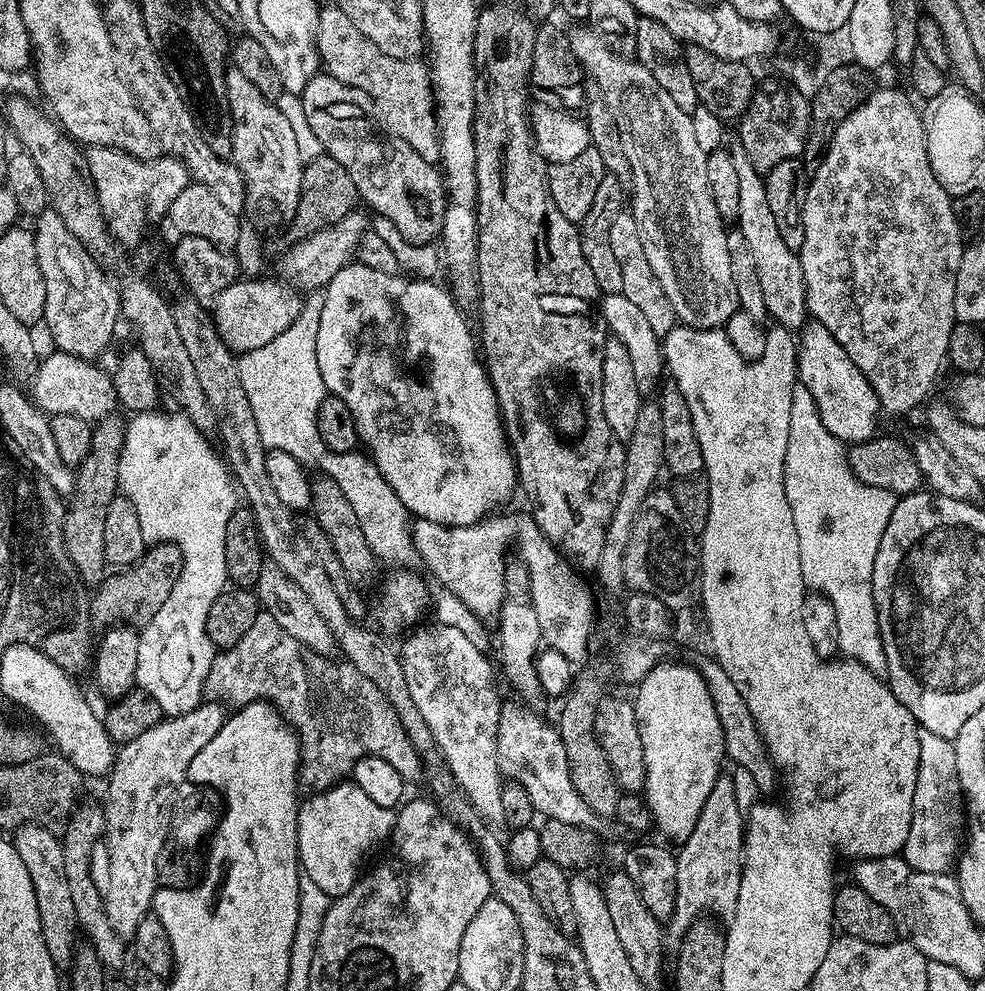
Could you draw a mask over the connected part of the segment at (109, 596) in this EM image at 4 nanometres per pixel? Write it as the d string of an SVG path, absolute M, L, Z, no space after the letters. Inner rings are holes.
M154 544L145 551L144 556L138 562L128 565L123 570L113 571L91 593L92 618L97 625L112 626L115 624L127 624L129 626L143 626L149 624L162 610L162 602L170 598L174 590L174 582L182 574L182 550L178 550L176 544Z

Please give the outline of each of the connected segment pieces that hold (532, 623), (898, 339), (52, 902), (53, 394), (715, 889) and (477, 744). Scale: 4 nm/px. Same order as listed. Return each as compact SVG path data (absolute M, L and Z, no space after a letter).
M527 571L505 573L503 606L496 618L500 632L500 662L506 677L510 678L517 690L525 696L523 699L536 700L542 695L536 659L543 639L541 623L538 622L536 607L532 604L531 580Z
M880 88L877 92L876 89L869 91L860 105L836 127L828 146L828 153L817 166L816 177L811 177L808 186L808 197L804 200L804 241L798 249L808 311L815 323L826 326L826 330L830 330L830 334L838 338L842 350L850 354L854 366L858 366L858 370L862 370L862 374L868 377L868 385L876 391L885 413L912 412L920 403L923 405L929 399L928 391L931 390L940 367L946 364L952 325L956 320L956 311L952 305L956 293L956 275L966 247L965 241L960 241L962 224L956 215L953 197L948 197L951 196L949 189L940 183L940 177L932 169L928 157L928 137L921 113L920 116L916 113L915 106L898 89Z
M26 824L15 829L11 837L12 845L18 850L18 858L26 866L30 874L30 882L34 882L34 898L38 898L38 918L42 922L42 938L46 938L46 950L50 950L50 958L55 962L57 969L68 970L72 966L72 955L78 947L78 925L74 914L74 902L70 898L70 882L66 882L66 858L64 845L58 839L57 833L39 824Z
M52 350L48 357L41 359L36 373L30 377L30 395L32 401L49 417L58 414L78 414L93 422L113 415L117 411L116 387L111 375L99 368L99 363L71 356L59 350Z
M721 774L714 782L714 790L710 790L710 798L706 798L706 806L702 806L702 814L698 814L698 822L690 834L679 845L676 857L676 905L671 920L667 921L666 932L669 937L680 938L687 933L693 924L701 919L703 912L712 916L730 918L738 902L738 886L742 882L742 853L744 851L744 825L746 823L738 798L734 798L734 782L731 775Z
M442 622L431 623L411 631L399 649L406 686L410 686L410 698L414 698L414 706L418 706L422 718L426 718L426 726L430 726L434 734L434 742L442 753L443 763L452 771L460 791L472 805L473 813L488 822L499 821L502 814L502 773L496 751L502 699L499 690L493 685L492 666L469 633Z

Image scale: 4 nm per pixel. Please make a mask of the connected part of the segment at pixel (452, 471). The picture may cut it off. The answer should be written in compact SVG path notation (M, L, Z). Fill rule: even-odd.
M359 262L346 265L323 289L322 318L318 322L318 370L322 374L325 389L331 395L342 398L346 406L350 406L350 414L354 414L356 429L360 435L360 444L370 453L372 460L378 466L382 478L394 486L394 494L402 498L409 513L413 517L450 526L470 526L479 524L504 499L511 488L518 484L516 461L510 451L509 441L506 439L506 428L502 423L500 404L496 401L496 392L492 388L492 381L488 379L485 365L482 363L481 353L478 351L477 337L468 330L468 324L460 313L457 301L443 283L435 284L432 280L407 280L404 274L382 274L382 270L370 270L370 266Z

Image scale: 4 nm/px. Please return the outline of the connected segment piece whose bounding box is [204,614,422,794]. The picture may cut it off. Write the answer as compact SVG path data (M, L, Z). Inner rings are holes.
M262 614L254 622L254 626L250 626L250 630L246 630L246 634L242 634L242 638L238 638L238 642L234 646L217 651L216 659L213 660L210 666L210 674L204 683L204 690L207 699L212 702L223 702L228 706L243 706L245 704L253 704L255 700L262 700L277 708L280 711L281 717L285 724L291 726L293 732L300 739L300 767L298 769L298 784L301 789L305 788L305 793L315 794L324 792L327 788L332 788L336 784L341 783L345 778L351 777L352 768L360 761L363 756L377 756L386 762L390 762L390 766L394 766L394 770L398 770L398 774L405 782L412 782L419 776L422 776L422 756L417 752L416 747L410 742L410 738L406 738L406 730L402 726L402 722L398 718L398 714L394 712L394 706L390 706L390 702L386 698L386 694L382 694L382 690L370 682L370 678L366 678L358 669L350 663L339 662L335 664L332 658L327 655L313 652L308 645L303 644L282 630L282 626L278 626L278 622L274 617Z

